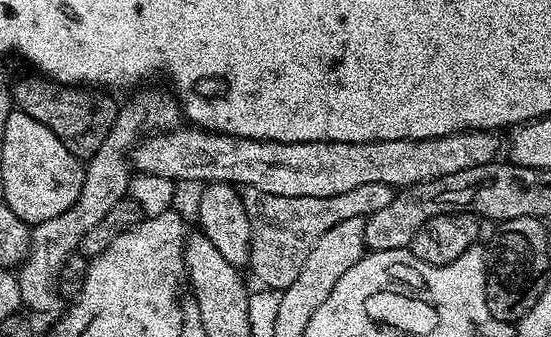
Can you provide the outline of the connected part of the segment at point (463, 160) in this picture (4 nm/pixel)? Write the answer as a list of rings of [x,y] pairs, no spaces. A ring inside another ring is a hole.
[[[182,126],[172,132],[148,135],[140,139],[129,153],[130,163],[136,173],[160,175],[174,182],[203,180],[215,184],[252,184],[255,192],[268,192],[285,198],[329,198],[357,190],[357,186],[369,186],[369,182],[385,182],[391,188],[402,190],[410,184],[420,184],[445,174],[457,174],[457,170],[469,170],[473,166],[485,166],[496,159],[499,140],[494,131],[458,132],[436,140],[378,140],[377,142],[297,142],[282,144],[272,140],[251,140],[240,136],[226,136],[224,132],[208,132],[194,126]]]

